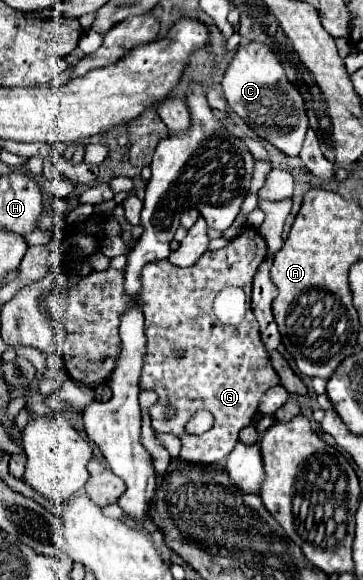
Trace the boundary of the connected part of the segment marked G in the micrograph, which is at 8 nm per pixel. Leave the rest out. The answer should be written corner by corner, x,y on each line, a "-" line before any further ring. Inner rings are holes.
245,228
225,248
219,248
215,252
205,252
189,268
179,268
179,266
173,266
169,260
163,260
163,262
153,262
153,264
145,266
145,270
141,270
141,294
138,297
138,303
141,310
145,310
147,352
145,352
145,362
143,362
143,370
141,370
141,378
139,378
139,388
157,392
159,402
149,408
151,428
155,432
171,432
181,438
181,442
183,442
181,460
183,462
221,464
229,456
233,446
237,444
239,430
251,424
265,390
279,384
279,376
273,370
269,354
259,338
259,324
257,324
253,312
247,312
247,316
235,326
219,322
219,318
213,314
213,298
223,288
241,286
241,288
247,288
247,296
251,294
253,276
255,276
259,264
265,260
265,256
267,256
265,240
259,236
259,232
-
175,350
183,350
185,356
181,360
175,360
173,358
-
167,404
173,404
177,410
177,414
173,418
163,418
163,410
-
201,408
209,410
215,416
213,428
201,436
185,434
187,420

